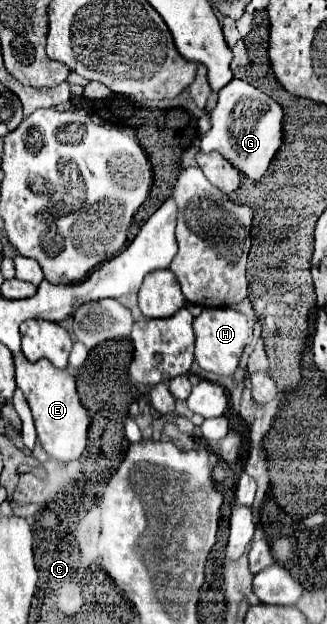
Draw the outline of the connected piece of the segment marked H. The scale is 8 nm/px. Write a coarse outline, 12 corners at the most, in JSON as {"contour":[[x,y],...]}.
{"contour":[[230,307],[194,319],[196,363],[232,375],[250,337]]}

